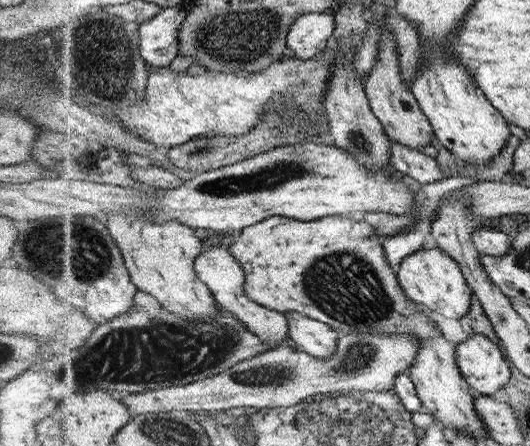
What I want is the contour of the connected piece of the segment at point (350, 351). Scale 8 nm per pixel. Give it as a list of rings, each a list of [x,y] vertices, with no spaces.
[[[371,333],[344,334],[338,339],[337,351],[326,360],[319,360],[305,350],[287,345],[271,349],[267,353],[242,361],[233,369],[189,385],[169,387],[165,389],[131,393],[125,398],[130,405],[132,414],[137,417],[143,414],[177,412],[185,414],[188,411],[206,411],[208,413],[225,411],[233,407],[283,408],[301,403],[312,395],[333,392],[353,393],[353,391],[383,391],[392,389],[394,377],[399,372],[405,373],[414,362],[418,350],[418,337],[414,333],[391,333],[390,335],[371,335]]]

